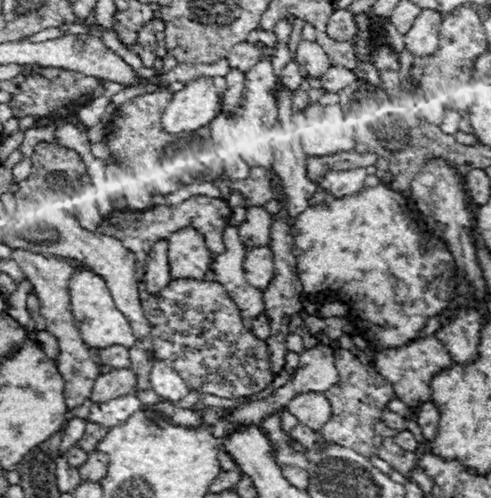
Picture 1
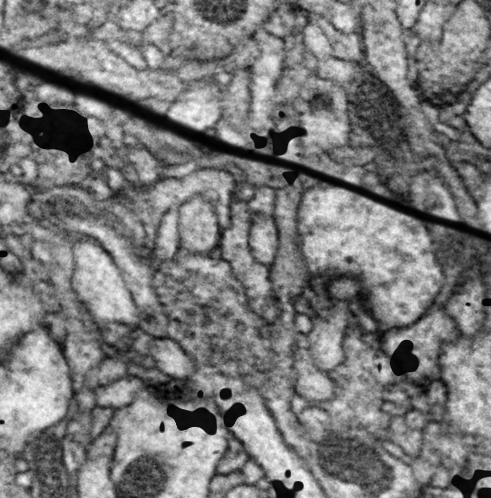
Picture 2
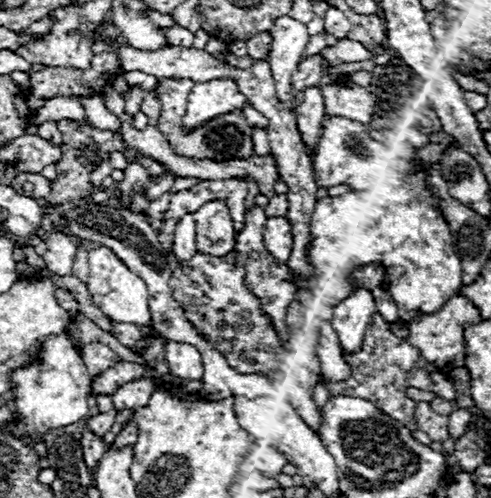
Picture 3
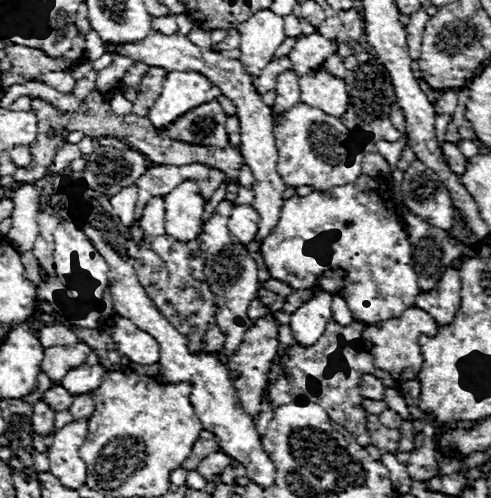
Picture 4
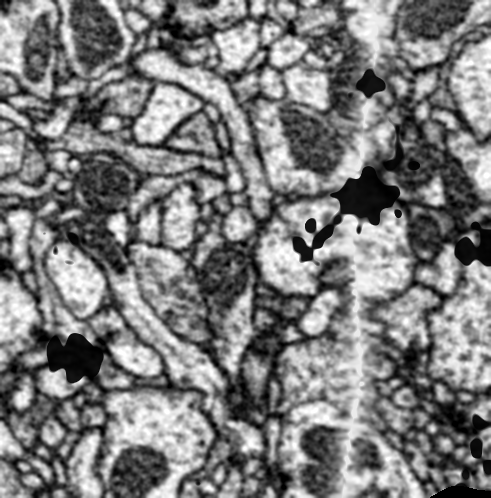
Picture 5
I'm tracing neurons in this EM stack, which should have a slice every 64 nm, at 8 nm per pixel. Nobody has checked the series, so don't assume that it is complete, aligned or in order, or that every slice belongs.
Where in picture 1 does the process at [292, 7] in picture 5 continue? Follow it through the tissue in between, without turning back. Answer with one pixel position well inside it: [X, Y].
[312, 56]

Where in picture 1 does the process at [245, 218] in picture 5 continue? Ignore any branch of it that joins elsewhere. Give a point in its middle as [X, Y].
[259, 265]

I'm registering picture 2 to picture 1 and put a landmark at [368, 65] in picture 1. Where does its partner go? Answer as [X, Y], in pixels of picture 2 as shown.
[373, 59]

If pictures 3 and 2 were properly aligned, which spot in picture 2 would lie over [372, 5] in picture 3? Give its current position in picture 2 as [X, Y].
[350, 20]

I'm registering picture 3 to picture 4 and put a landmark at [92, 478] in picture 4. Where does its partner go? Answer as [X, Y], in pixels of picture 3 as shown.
[143, 495]

